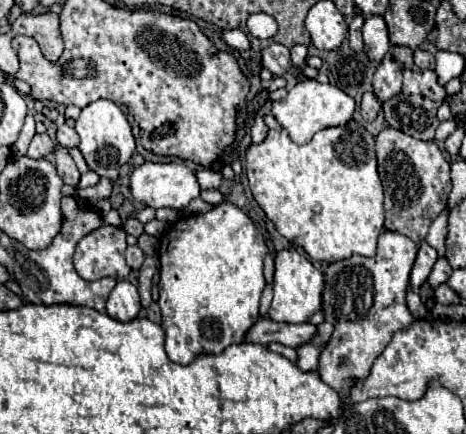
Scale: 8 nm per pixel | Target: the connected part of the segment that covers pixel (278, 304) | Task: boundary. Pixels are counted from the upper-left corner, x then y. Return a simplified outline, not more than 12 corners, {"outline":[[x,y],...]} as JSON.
{"outline":[[299,251],[275,257],[269,317],[303,323],[321,309],[323,273]]}

